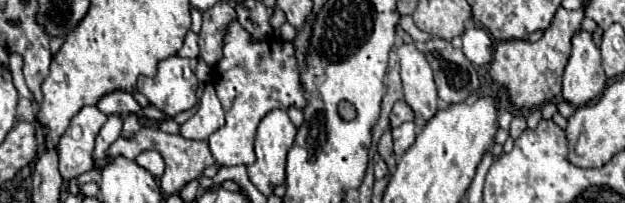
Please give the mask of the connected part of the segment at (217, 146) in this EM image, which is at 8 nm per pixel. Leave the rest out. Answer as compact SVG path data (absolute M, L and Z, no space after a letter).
M233 21L229 33L225 35L223 59L217 65L213 85L223 105L227 123L223 129L215 131L207 139L207 143L211 147L217 165L223 167L251 165L255 161L255 151L253 151L255 131L259 121L271 109L287 111L287 107L291 105L303 109L307 103L299 85L299 69L293 45L283 43L277 37L271 37L267 41L253 41L249 33L239 25L239 21Z

